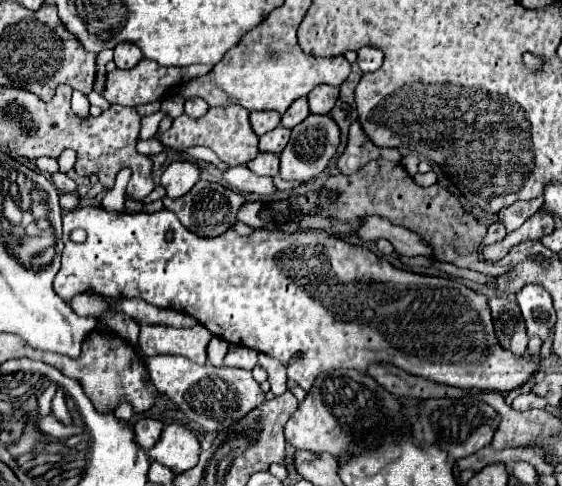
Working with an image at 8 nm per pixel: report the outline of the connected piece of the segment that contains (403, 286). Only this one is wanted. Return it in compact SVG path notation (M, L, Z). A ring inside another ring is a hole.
M94 205L68 211L62 221L64 221L64 253L62 253L62 267L54 277L54 291L66 303L70 303L72 297L76 297L78 293L84 293L84 291L92 291L92 293L108 297L108 299L120 299L120 297L122 299L134 299L136 297L136 299L144 299L146 303L156 305L160 309L172 309L172 311L190 315L198 323L202 323L208 331L212 331L216 337L220 337L228 343L234 343L234 345L244 345L244 347L250 347L254 351L266 353L266 355L278 359L280 363L288 363L300 351L304 357L302 357L302 361L288 365L288 379L296 381L304 391L308 391L312 387L316 375L320 375L324 371L354 369L354 371L368 375L368 367L372 363L388 363L388 365L394 365L398 369L404 369L412 375L424 377L424 379L434 381L434 383L444 383L444 385L452 385L452 387L460 387L460 389L474 389L474 391L498 391L498 393L506 393L506 391L520 387L538 369L538 357L534 357L532 361L528 361L526 355L522 359L516 359L516 355L512 355L510 351L502 351L498 347L498 341L494 341L494 327L492 327L492 317L490 317L486 295L472 291L470 287L466 287L464 283L460 283L452 277L420 275L420 273L412 273L406 269L398 269L392 263L388 263L386 259L374 255L370 249L350 245L344 239L330 235L326 231L302 229L302 231L294 231L294 233L284 233L278 229L272 229L272 231L270 229L254 229L252 235L242 237L236 231L228 229L224 235L218 235L218 237L198 237L196 233L190 233L178 221L178 217L168 209L162 209L156 213L146 213L146 211L142 211L142 213L112 213L112 211L106 211L104 207L94 207ZM78 227L86 231L84 243L74 243L70 239L70 231L78 229ZM168 229L174 231L172 243L168 243L164 239L164 233Z

